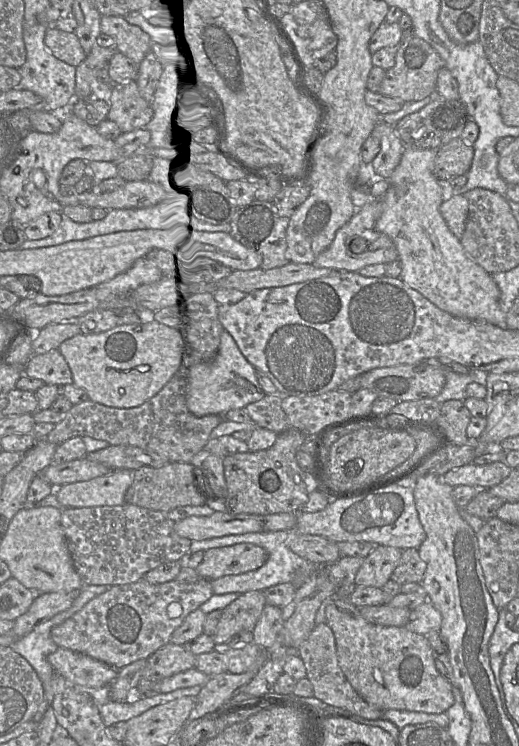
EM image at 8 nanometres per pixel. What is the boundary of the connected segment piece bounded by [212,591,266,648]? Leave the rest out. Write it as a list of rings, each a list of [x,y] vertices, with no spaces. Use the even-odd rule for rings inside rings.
[[[263,591],[240,594],[222,610],[216,632],[212,636],[216,647],[225,647],[229,639],[241,631],[252,632],[265,605]]]

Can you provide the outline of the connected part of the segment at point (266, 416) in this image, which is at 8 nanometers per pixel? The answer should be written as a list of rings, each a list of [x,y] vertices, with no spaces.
[[[264,395],[262,399],[248,404],[244,410],[257,427],[279,434],[290,428],[281,401],[282,397],[279,395]]]

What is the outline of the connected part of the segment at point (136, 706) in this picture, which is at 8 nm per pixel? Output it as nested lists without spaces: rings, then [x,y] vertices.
[[[201,686],[188,687],[167,693],[159,693],[150,697],[141,698],[134,702],[114,702],[108,700],[99,706],[99,712],[104,725],[110,726],[121,721],[128,721],[136,717],[153,706],[163,704],[183,696],[196,697]]]

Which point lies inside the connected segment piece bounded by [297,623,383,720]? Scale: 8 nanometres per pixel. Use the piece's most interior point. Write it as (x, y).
(318, 652)

